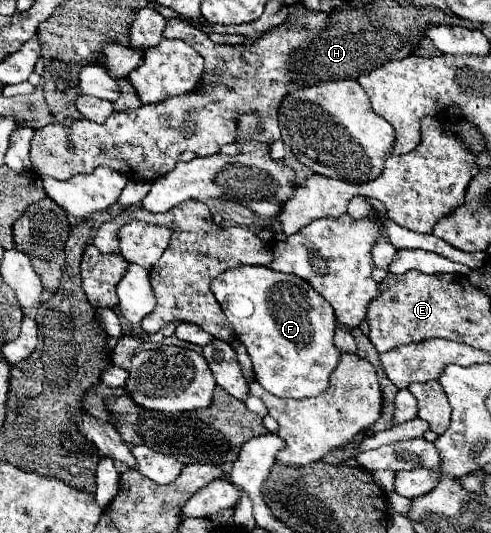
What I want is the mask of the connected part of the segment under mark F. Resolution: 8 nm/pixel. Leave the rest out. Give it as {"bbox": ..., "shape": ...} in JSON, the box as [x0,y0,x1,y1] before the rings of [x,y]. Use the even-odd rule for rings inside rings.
{"bbox":[210,266,340,398],"shape":[[[238,266],[212,280],[210,290],[248,348],[256,382],[266,392],[278,398],[308,398],[328,388],[328,378],[340,360],[332,342],[336,320],[330,304],[310,284],[266,266]]]}

